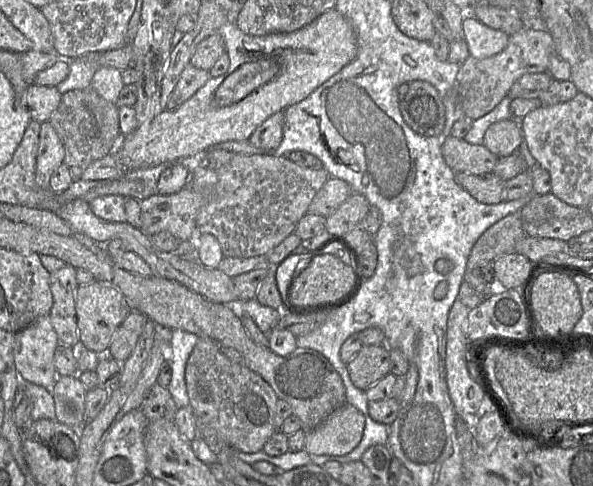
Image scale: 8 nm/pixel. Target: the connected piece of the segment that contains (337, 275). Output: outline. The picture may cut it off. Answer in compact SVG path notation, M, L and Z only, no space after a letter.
M322 254L292 279L288 296L295 307L307 309L340 298L353 281L350 267L329 254Z

